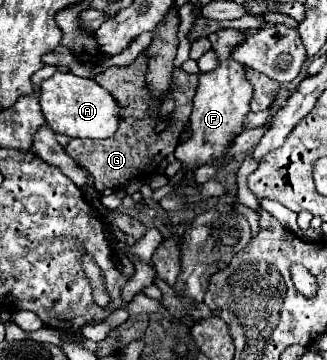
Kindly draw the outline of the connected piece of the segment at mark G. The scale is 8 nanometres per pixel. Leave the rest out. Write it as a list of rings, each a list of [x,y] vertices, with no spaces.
[[[138,56],[130,66],[120,68],[120,66],[112,66],[106,72],[102,72],[100,76],[96,76],[96,82],[100,86],[104,86],[114,100],[120,106],[120,126],[116,130],[114,136],[106,138],[106,140],[80,140],[74,138],[70,140],[70,144],[66,146],[66,154],[72,156],[74,160],[78,160],[78,164],[82,164],[96,180],[96,190],[104,192],[108,188],[116,190],[132,180],[144,178],[146,174],[152,174],[152,170],[158,168],[158,164],[176,150],[178,146],[178,136],[184,130],[184,124],[190,118],[190,110],[192,110],[192,98],[194,98],[194,90],[198,84],[198,76],[186,74],[184,70],[174,70],[174,80],[176,80],[176,88],[168,90],[174,94],[176,98],[176,110],[172,112],[168,126],[162,134],[154,132],[154,126],[158,122],[158,114],[150,112],[150,90],[144,84],[144,72],[146,72],[146,56]]]

